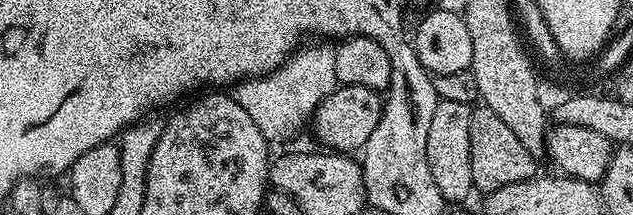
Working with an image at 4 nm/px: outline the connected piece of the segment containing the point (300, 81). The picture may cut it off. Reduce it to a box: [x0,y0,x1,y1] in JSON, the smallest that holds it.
[232,40,340,144]

